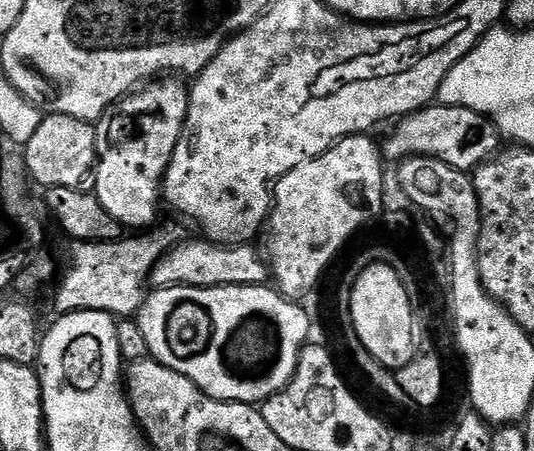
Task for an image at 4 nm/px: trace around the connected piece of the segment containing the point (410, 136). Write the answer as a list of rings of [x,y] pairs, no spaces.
[[[430,103],[417,113],[408,113],[394,125],[397,126],[390,131],[385,145],[383,141],[386,162],[400,163],[410,157],[438,157],[461,173],[472,174],[474,169],[495,156],[503,145],[502,134],[484,113],[458,105]]]

